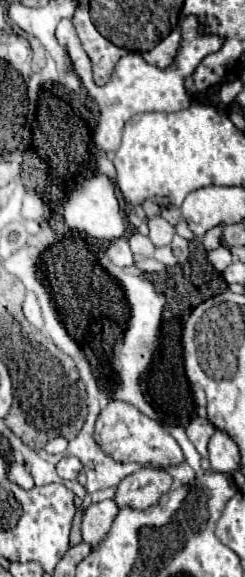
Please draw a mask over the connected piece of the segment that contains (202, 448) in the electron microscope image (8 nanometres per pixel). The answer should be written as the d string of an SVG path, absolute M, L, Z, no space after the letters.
M194 418L188 426L186 426L186 434L190 438L190 442L196 446L196 450L200 452L202 458L208 458L208 440L210 436L216 432L216 428L206 420L206 418Z

